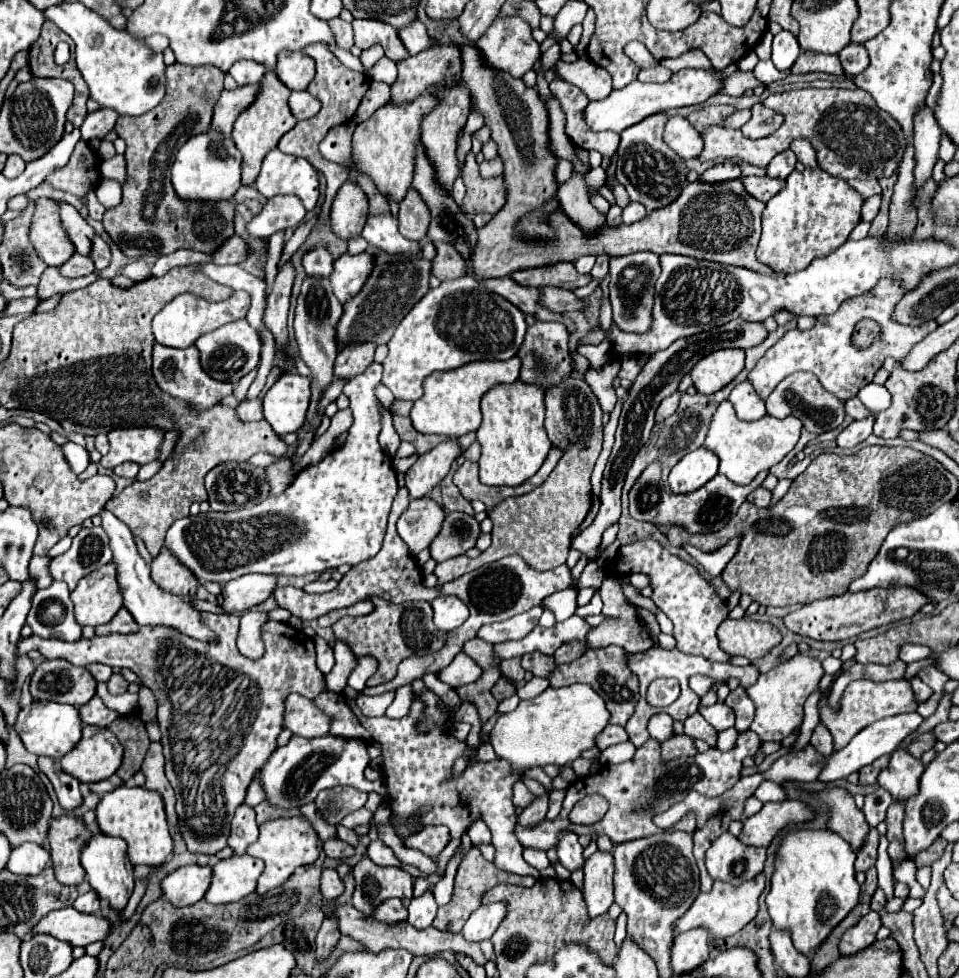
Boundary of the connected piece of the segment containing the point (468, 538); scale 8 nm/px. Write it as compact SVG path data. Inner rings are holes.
M452 511L444 517L440 533L430 543L430 555L438 563L464 555L468 549L476 545L478 537L480 537L478 521L468 513Z

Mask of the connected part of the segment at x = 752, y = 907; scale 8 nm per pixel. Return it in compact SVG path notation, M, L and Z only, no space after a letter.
M760 873L758 877L754 877L752 881L746 881L738 887L724 883L724 881L714 881L712 889L708 893L700 893L692 907L686 911L686 915L682 915L682 919L678 919L678 923L674 923L674 935L692 931L692 929L706 929L714 939L720 937L728 937L734 935L736 931L740 931L746 923L750 923L756 913L758 913L758 897L764 889L764 875Z

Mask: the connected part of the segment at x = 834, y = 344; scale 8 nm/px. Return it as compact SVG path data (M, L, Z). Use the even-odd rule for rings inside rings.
M882 279L882 283L876 283L876 287L870 293L846 299L846 303L842 303L834 315L822 315L822 319L816 319L816 325L810 331L800 329L786 331L784 337L774 347L770 347L766 355L756 363L756 367L748 373L748 381L752 383L760 399L768 399L768 395L784 377L798 371L808 371L816 375L822 387L832 395L836 395L838 399L846 401L856 397L860 387L864 387L874 379L876 371L882 367L886 357L902 361L910 353L910 347L914 347L914 343L920 343L926 335L930 335L938 327L936 321L926 321L916 327L900 325L898 321L894 321L890 315L894 313L894 307L902 297L904 297L902 287L894 287L890 279ZM866 317L880 323L882 337L874 341L868 349L856 349L850 337L856 323Z

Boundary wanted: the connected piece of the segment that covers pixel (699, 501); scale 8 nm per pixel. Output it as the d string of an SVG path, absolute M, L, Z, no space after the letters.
M652 463L650 467L644 469L644 473L630 489L630 515L638 521L646 521L658 527L682 527L690 533L714 533L720 531L736 515L738 507L746 501L748 493L760 487L766 475L768 471L762 471L750 485L734 485L730 479L718 473L710 483L706 483L706 487L700 487L694 493L676 495L664 489L660 481L660 467L658 463Z

